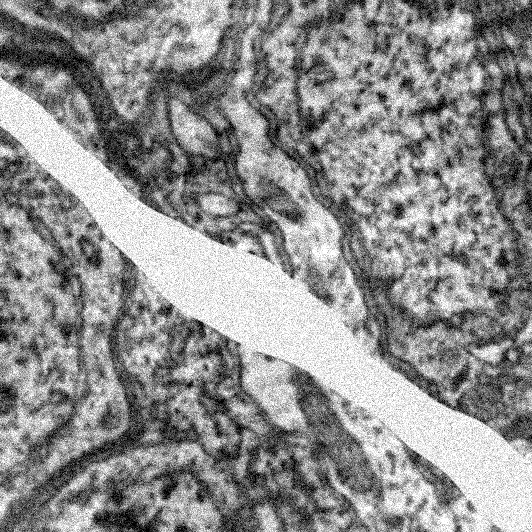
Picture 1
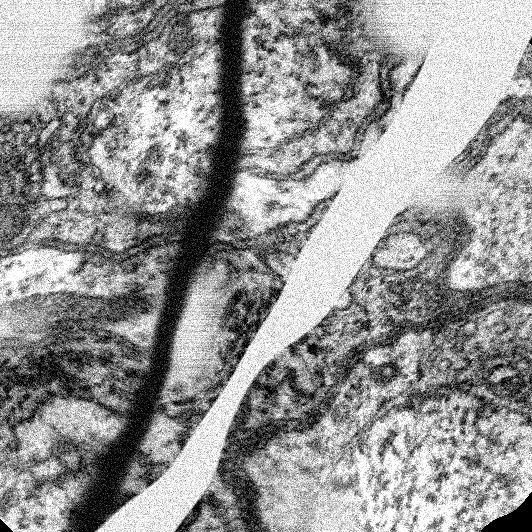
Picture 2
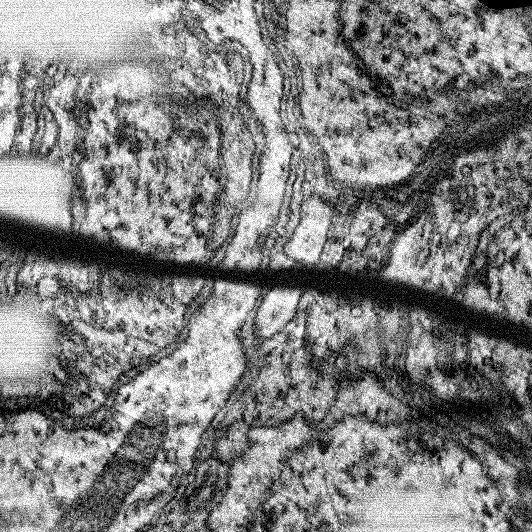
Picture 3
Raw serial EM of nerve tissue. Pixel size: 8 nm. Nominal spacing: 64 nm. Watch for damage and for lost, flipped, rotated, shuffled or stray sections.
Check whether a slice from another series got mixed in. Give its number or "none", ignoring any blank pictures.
none

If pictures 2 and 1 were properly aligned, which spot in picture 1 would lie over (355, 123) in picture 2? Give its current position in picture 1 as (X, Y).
(274, 75)

